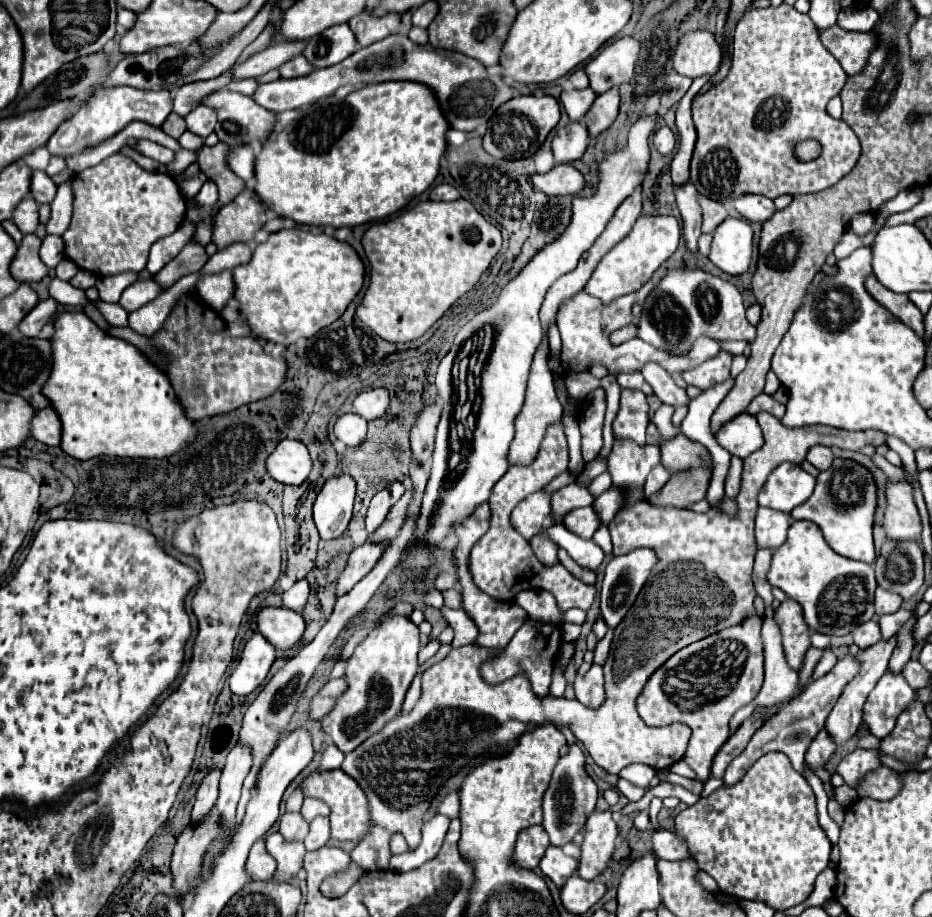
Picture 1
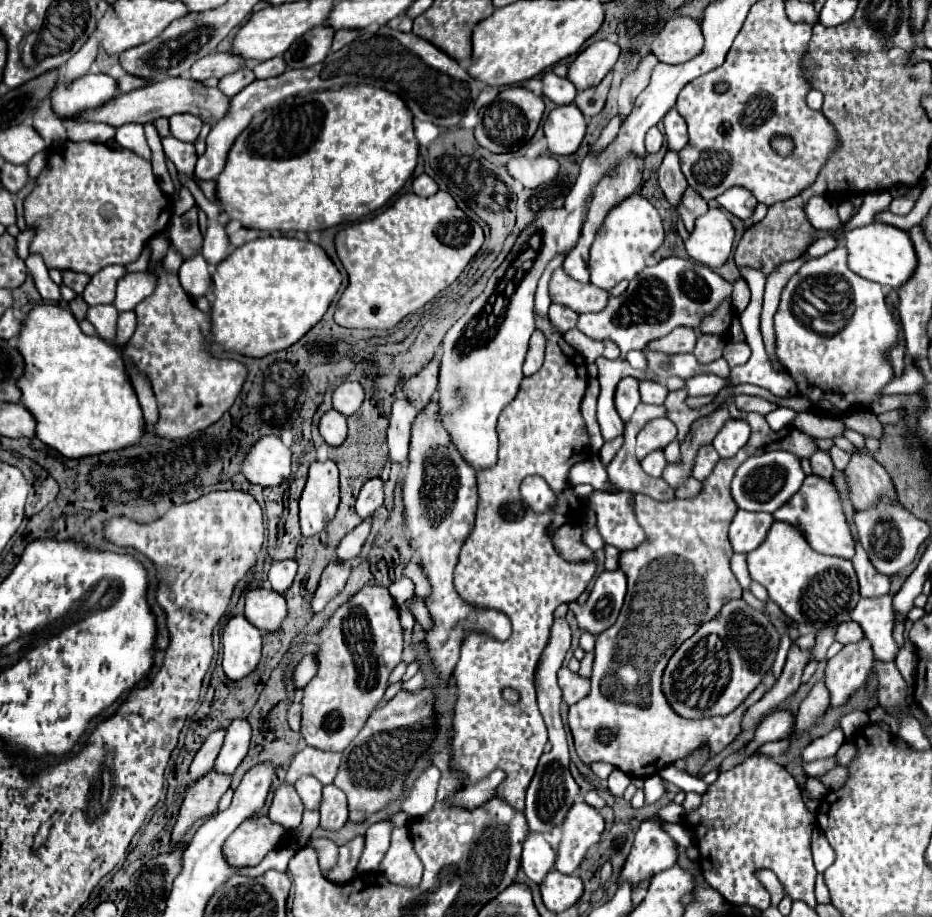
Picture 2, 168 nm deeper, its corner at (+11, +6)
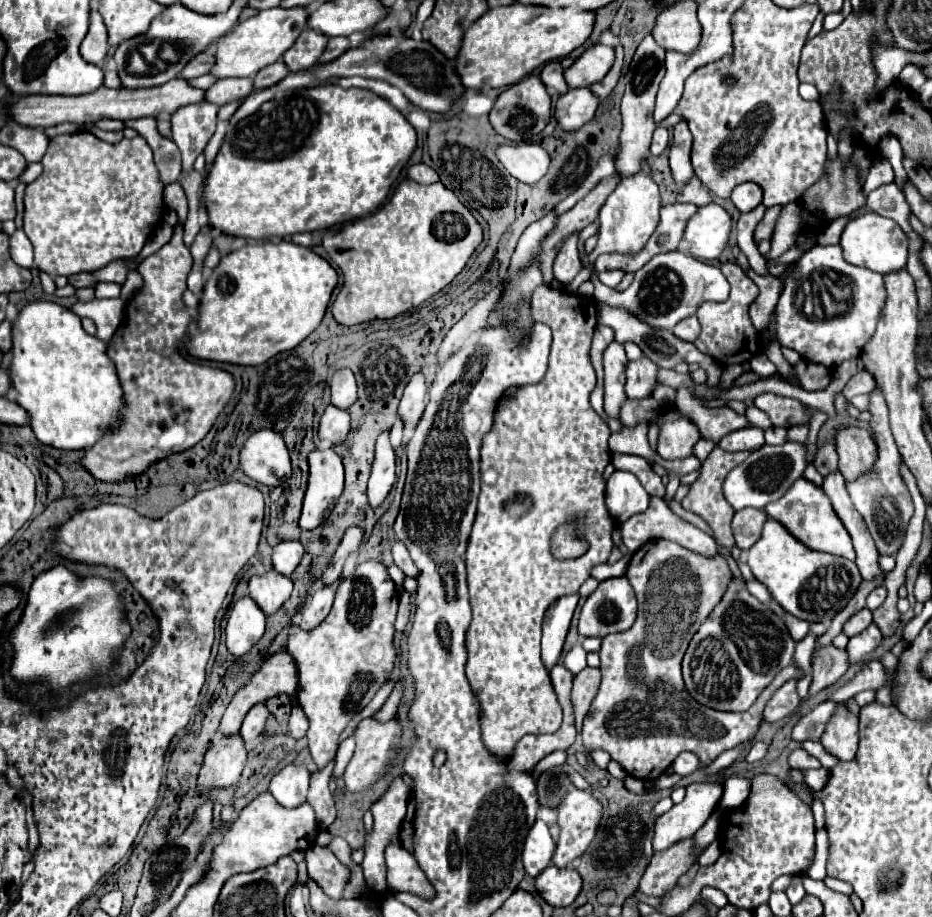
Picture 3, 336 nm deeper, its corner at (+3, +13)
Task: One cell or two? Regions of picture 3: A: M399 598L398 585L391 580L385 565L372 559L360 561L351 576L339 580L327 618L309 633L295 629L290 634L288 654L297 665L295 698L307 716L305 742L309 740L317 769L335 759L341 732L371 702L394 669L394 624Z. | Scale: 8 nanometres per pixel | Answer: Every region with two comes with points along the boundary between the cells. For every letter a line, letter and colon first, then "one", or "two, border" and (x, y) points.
A: one

